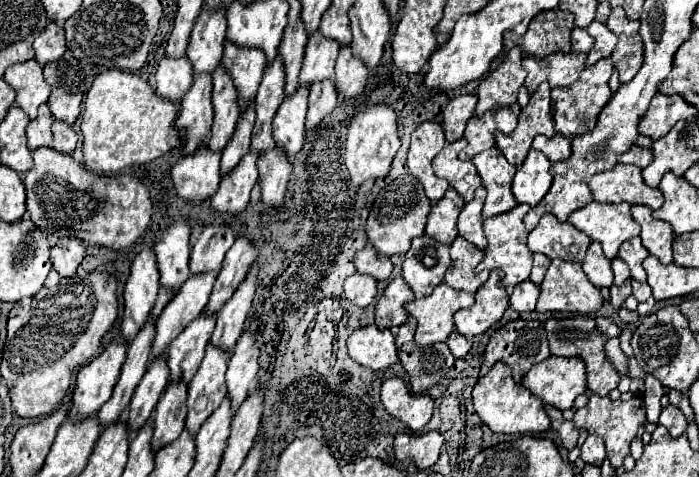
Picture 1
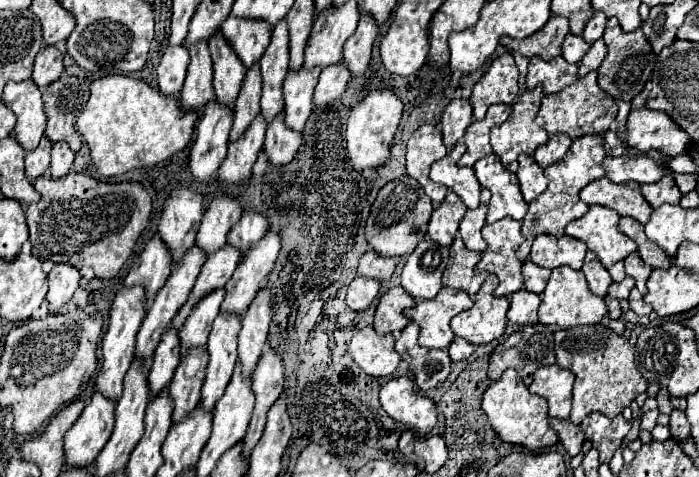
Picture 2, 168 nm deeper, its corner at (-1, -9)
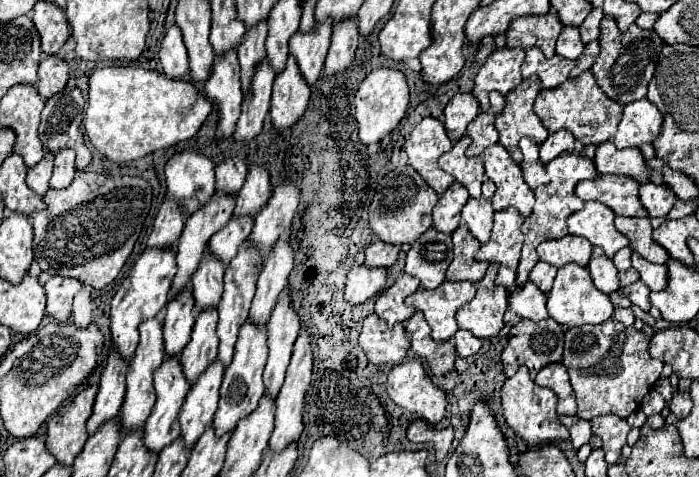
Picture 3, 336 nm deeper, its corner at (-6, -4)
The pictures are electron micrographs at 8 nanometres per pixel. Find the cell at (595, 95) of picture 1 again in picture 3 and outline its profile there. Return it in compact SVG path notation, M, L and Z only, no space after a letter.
M587 70L579 74L577 78L565 80L561 86L553 90L541 90L535 100L535 114L541 118L543 126L549 132L557 132L561 128L569 130L577 142L583 146L587 144L601 144L613 138L617 132L619 120L621 120L623 106L615 100L611 100L595 82L593 72Z

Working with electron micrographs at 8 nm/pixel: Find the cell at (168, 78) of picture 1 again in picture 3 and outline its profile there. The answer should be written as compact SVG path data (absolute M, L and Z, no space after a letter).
M171 26L163 38L161 50L159 50L159 60L163 66L163 72L169 78L183 78L189 72L189 58L185 54L185 44L181 38L181 30L177 26Z

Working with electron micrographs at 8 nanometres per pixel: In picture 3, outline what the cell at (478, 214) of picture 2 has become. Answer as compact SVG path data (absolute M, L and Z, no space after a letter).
M485 190L483 198L479 198L479 200L469 198L469 202L465 204L465 208L461 210L463 222L467 224L469 232L471 232L481 244L485 244L485 242L489 240L491 224L493 224L493 214L495 214L495 210L491 208L491 200L489 200L487 196L489 196L489 192Z

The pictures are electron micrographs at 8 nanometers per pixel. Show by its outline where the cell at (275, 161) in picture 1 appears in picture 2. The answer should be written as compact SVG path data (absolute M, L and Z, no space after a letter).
M280 111L272 119L272 123L268 123L266 139L264 139L264 151L268 153L270 165L282 167L290 163L300 147L300 141L302 135L284 123L284 111Z

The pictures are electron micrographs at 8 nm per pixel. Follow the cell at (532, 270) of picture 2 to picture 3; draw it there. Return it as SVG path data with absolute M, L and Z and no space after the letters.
M539 260L539 262L533 266L533 270L529 272L529 280L531 280L541 292L547 294L547 292L551 290L551 284L553 284L555 270L557 270L557 268L553 268L551 264Z

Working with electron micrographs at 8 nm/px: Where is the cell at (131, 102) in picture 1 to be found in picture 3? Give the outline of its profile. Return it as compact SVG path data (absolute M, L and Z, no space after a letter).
M107 66L89 78L85 132L89 142L111 162L131 162L189 140L211 110L213 104L187 80L171 80L135 66Z

